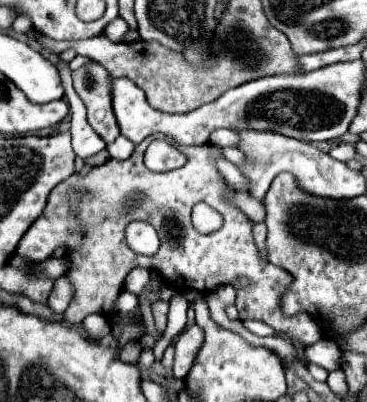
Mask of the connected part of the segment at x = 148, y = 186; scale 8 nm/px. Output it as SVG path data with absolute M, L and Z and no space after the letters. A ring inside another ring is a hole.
M144 138L126 160L108 160L102 166L92 168L86 176L70 176L62 186L52 190L44 212L28 228L28 232L18 242L16 254L26 260L46 260L60 246L70 250L68 256L68 278L76 286L76 298L72 306L64 312L68 324L80 324L88 314L110 314L126 274L136 268L156 270L168 284L176 290L198 290L212 292L220 284L234 284L238 278L250 280L250 288L240 288L236 292L236 308L240 320L260 320L290 338L310 346L322 338L318 322L308 318L308 314L298 314L296 318L284 318L280 314L280 294L290 286L292 276L274 268L272 264L262 264L258 248L252 238L252 222L244 212L226 204L224 192L228 184L220 178L212 158L222 154L218 146L186 146L186 168L170 172L152 172L144 166L144 152L154 138ZM80 190L82 196L74 200L74 210L78 216L72 216L70 192ZM140 194L140 198L134 198ZM206 202L224 216L224 226L208 236L202 236L190 222L192 206ZM134 222L150 222L160 234L160 250L154 256L140 256L126 246L124 228Z

